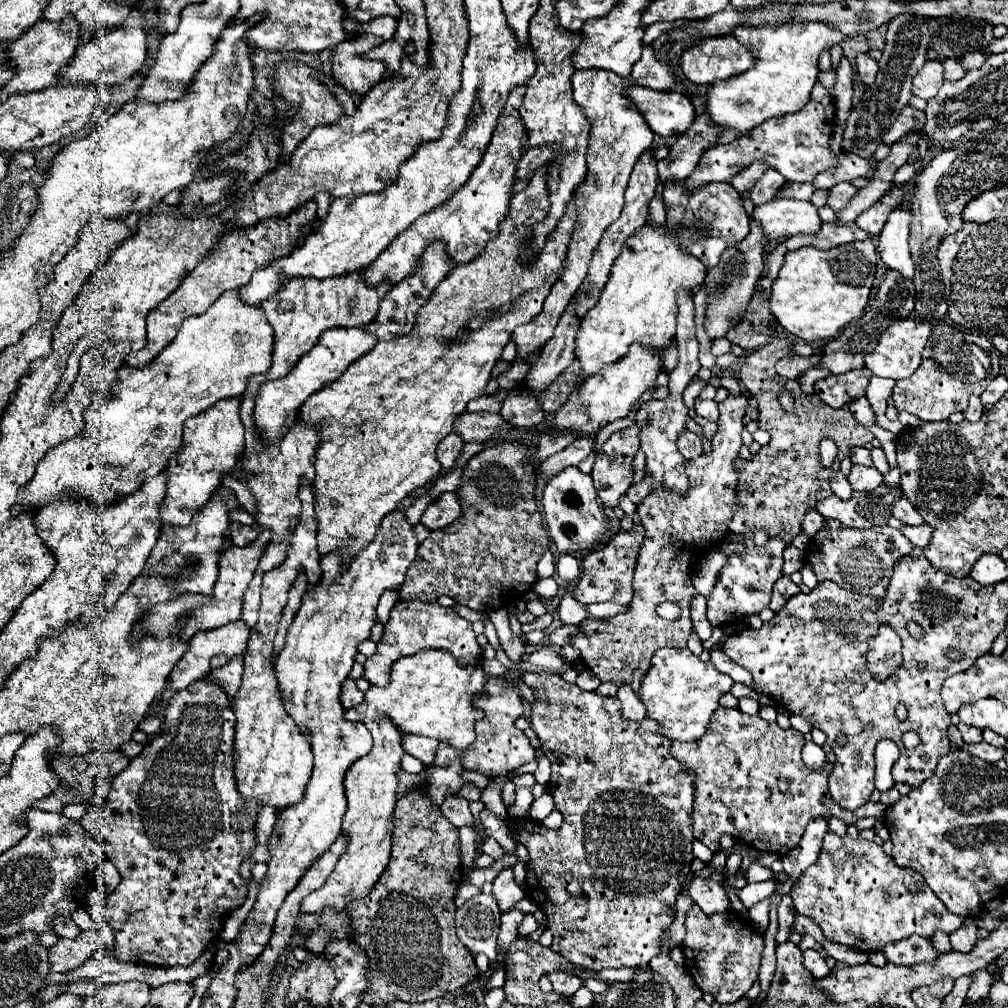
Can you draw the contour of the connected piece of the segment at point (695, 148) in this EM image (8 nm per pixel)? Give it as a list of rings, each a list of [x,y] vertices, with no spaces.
[[[708,113],[700,115],[686,133],[682,133],[670,147],[670,155],[658,161],[658,181],[672,183],[686,179],[696,169],[700,155],[718,139],[720,133],[708,125]]]

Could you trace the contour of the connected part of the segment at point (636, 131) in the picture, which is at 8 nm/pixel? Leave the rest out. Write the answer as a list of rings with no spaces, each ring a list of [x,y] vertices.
[[[648,45],[642,49],[642,57],[632,67],[632,75],[628,79],[620,79],[616,73],[606,69],[590,69],[590,71],[576,71],[572,75],[572,99],[576,105],[584,109],[584,115],[590,123],[588,133],[588,151],[586,151],[586,179],[576,187],[574,205],[576,205],[576,223],[568,243],[564,269],[558,281],[552,285],[550,295],[544,301],[544,309],[532,323],[520,325],[512,331],[512,341],[516,343],[518,357],[516,361],[528,361],[534,353],[538,353],[546,341],[552,337],[554,327],[558,325],[566,305],[570,303],[576,285],[584,281],[588,275],[588,257],[592,257],[592,249],[596,249],[604,229],[620,217],[620,209],[624,205],[624,191],[632,173],[634,163],[638,157],[652,145],[654,133],[648,129],[644,119],[640,117],[638,109],[622,95],[630,85],[642,85],[656,91],[670,91],[674,87],[674,69],[678,67],[678,59],[674,63],[656,61],[656,51]]]

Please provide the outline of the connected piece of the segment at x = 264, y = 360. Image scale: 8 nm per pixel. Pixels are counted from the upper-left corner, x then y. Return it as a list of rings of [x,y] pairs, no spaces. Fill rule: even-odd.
[[[238,289],[224,293],[206,313],[188,317],[176,339],[144,369],[132,369],[122,365],[118,369],[118,383],[106,391],[96,391],[90,405],[84,411],[84,429],[82,435],[76,435],[60,445],[52,447],[38,463],[32,483],[24,485],[18,493],[18,501],[12,505],[12,513],[38,511],[46,505],[52,505],[60,499],[62,493],[68,493],[80,501],[96,503],[102,509],[108,509],[116,503],[116,497],[126,497],[140,489],[140,485],[164,471],[170,457],[176,453],[182,441],[182,425],[186,419],[202,413],[220,399],[238,397],[246,389],[246,379],[254,373],[266,373],[272,365],[272,345],[274,329],[266,321],[266,315],[260,307],[246,305],[240,299]]]

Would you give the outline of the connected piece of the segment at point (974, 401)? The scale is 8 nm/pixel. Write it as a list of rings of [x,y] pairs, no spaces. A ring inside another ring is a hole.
[[[972,395],[970,397],[970,405],[968,405],[968,409],[964,411],[964,417],[968,419],[968,421],[978,421],[980,417],[982,417],[982,401],[980,401],[980,397],[976,397],[976,395]]]

